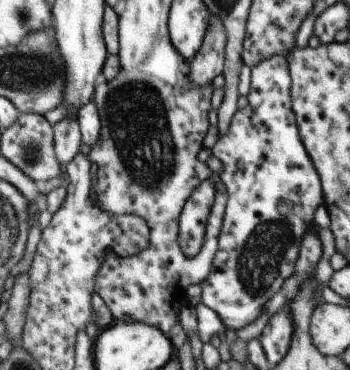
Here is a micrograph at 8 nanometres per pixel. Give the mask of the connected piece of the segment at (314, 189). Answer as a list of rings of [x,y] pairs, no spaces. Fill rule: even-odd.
[[[275,55],[275,57],[269,57],[269,59],[261,61],[257,67],[253,67],[253,69],[251,69],[250,91],[247,95],[247,99],[249,100],[247,107],[240,109],[235,113],[233,119],[231,119],[229,131],[220,135],[219,141],[212,147],[212,155],[217,157],[217,159],[221,161],[221,165],[223,165],[220,178],[226,185],[228,201],[226,203],[221,233],[218,237],[218,250],[213,258],[213,269],[211,270],[210,276],[207,277],[203,283],[200,283],[202,289],[201,301],[203,304],[207,305],[209,309],[213,309],[213,311],[219,315],[221,321],[225,324],[226,329],[239,331],[239,329],[242,329],[245,325],[253,323],[253,321],[262,314],[265,303],[267,303],[267,301],[283,287],[285,279],[293,275],[295,263],[297,263],[301,247],[301,241],[303,241],[303,235],[307,233],[309,227],[312,227],[315,224],[313,218],[317,207],[319,207],[319,205],[325,205],[321,178],[319,177],[319,173],[317,173],[317,169],[315,169],[315,166],[313,165],[313,160],[307,153],[299,135],[295,113],[293,113],[292,109],[291,84],[291,75],[289,73],[286,57]],[[287,203],[291,204],[291,211],[289,211],[287,215],[283,215],[283,213],[279,211],[279,206],[287,205]]]

